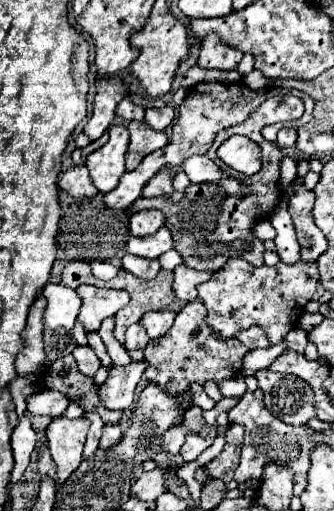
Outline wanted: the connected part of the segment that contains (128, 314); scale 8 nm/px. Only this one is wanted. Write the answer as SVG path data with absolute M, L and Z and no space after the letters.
M123 270L121 284L115 288L127 290L131 300L123 310L115 314L115 338L121 344L125 342L125 328L129 328L129 324L139 322L145 312L163 310L175 300L171 282L173 282L173 274L169 270L161 270L153 280L141 280L131 272Z

